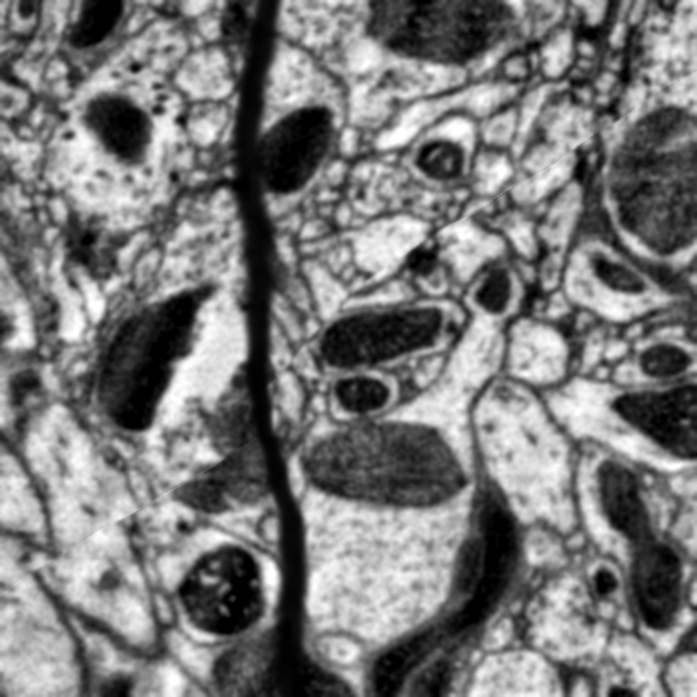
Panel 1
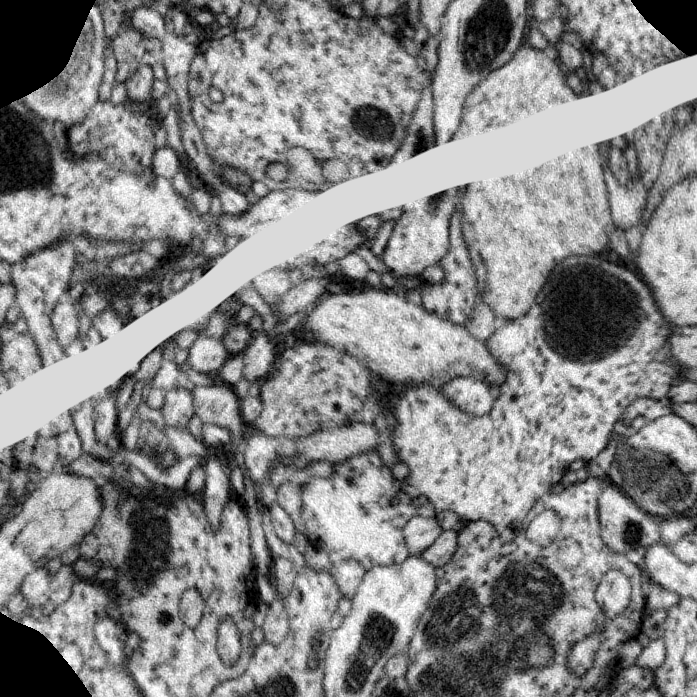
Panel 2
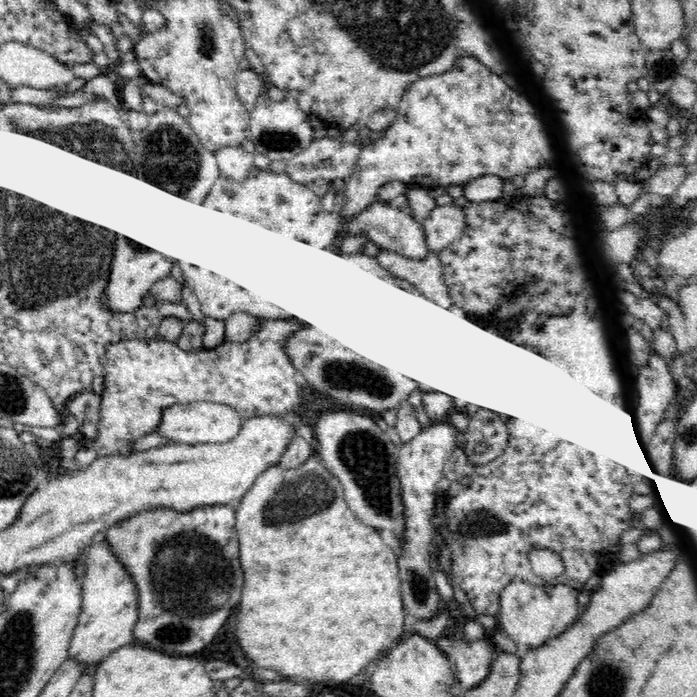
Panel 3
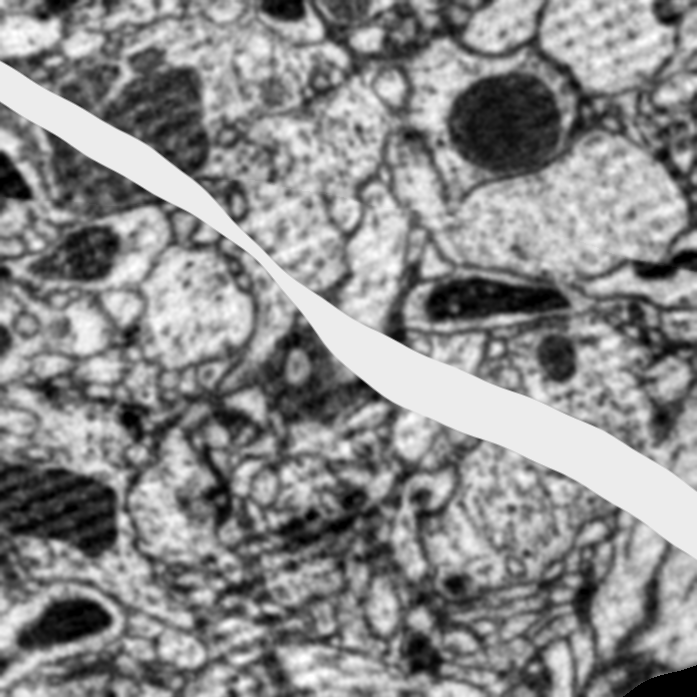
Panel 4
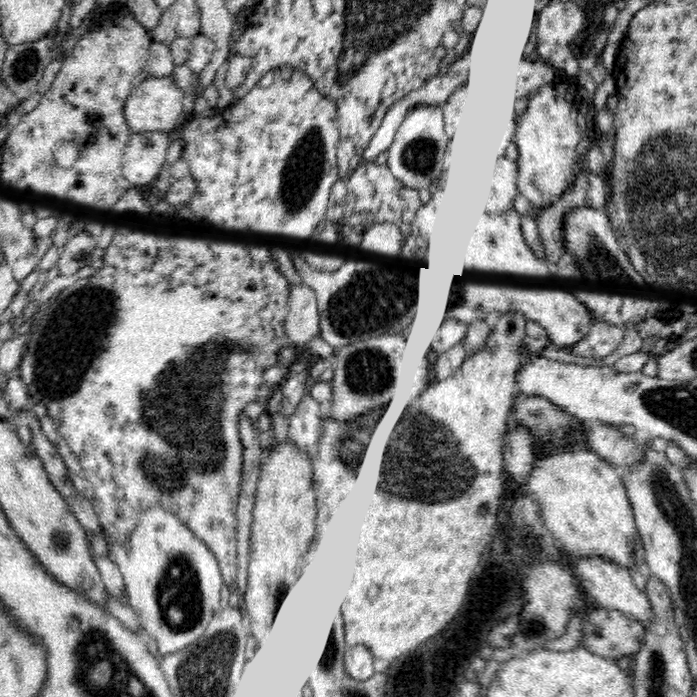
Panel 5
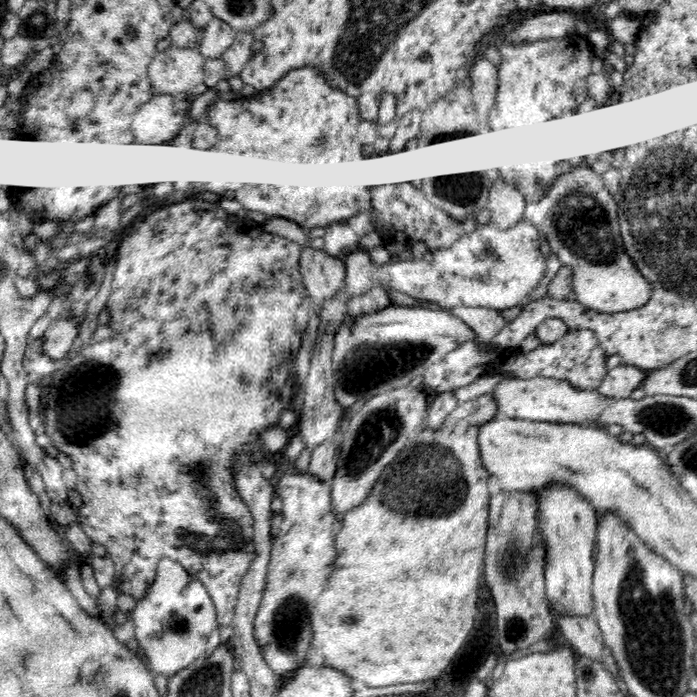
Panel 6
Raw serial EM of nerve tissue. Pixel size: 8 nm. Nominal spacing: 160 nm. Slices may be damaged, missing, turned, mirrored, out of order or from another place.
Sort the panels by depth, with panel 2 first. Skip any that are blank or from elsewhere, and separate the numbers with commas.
2, 4, 3, 6, 5, 1

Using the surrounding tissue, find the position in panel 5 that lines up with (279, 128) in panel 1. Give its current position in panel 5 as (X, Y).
(295, 148)

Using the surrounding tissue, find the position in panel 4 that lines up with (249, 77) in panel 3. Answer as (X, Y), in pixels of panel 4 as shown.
(40, 357)

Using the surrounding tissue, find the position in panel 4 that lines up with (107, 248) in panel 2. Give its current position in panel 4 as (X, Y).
(333, 614)

